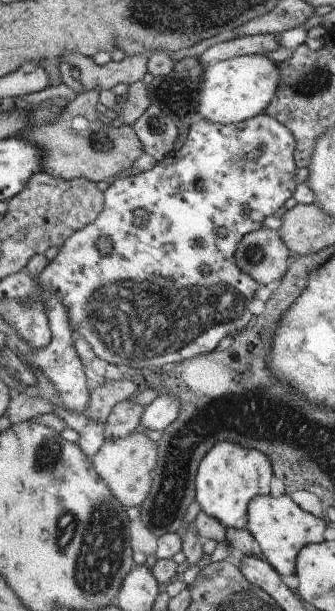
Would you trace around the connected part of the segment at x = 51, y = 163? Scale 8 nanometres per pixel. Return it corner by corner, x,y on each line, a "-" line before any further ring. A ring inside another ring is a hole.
93,89
79,95
74,101
67,104
67,108
62,116
50,125
44,127
32,127
26,129
19,137
29,137
36,145
39,145
46,152
44,170
42,172
51,173
56,177
66,179
86,178
92,181
101,182
112,181
112,176
117,176
125,170
131,170
135,160
143,156
144,144
136,135
135,129
131,125
122,124
120,127
111,127
97,118
97,104
100,101
101,91

